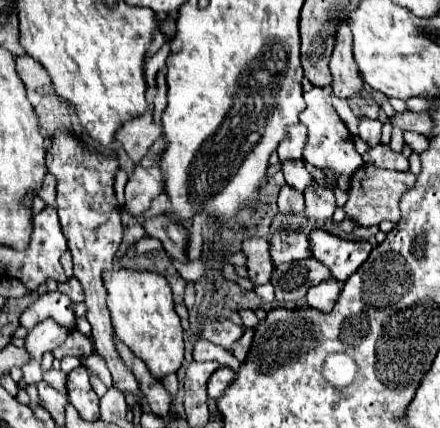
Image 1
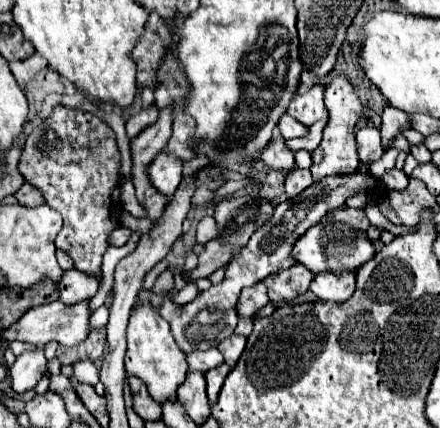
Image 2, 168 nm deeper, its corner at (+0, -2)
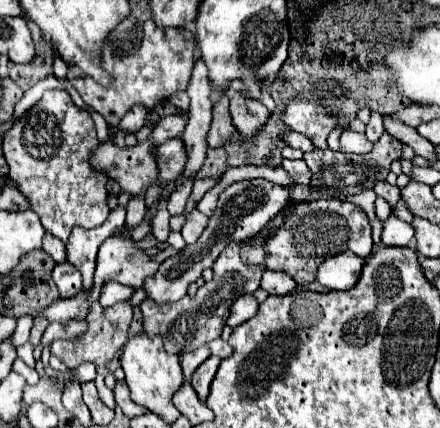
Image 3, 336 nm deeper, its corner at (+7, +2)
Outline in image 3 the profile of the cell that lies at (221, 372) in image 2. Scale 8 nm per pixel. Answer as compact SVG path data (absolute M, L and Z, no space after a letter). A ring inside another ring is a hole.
M208 357L208 361L204 361L204 365L200 365L200 369L196 369L196 373L192 375L192 387L198 393L200 401L206 401L218 365L220 365L220 357Z

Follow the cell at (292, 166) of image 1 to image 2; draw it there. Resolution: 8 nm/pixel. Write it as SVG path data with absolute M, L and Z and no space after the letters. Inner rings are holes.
M275 135L273 143L267 145L265 153L261 153L259 157L271 169L279 169L279 171L295 171L297 169L293 153L285 147L285 139L281 135Z

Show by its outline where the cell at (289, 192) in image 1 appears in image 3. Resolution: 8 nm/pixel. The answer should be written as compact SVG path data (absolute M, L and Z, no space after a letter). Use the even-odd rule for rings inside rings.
M284 159L282 161L282 167L290 173L290 177L296 181L296 183L302 183L302 185L310 185L310 169L304 161L290 161L290 159Z

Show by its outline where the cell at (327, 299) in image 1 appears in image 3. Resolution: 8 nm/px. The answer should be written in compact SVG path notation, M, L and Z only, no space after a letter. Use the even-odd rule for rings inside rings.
M344 251L344 253L338 253L334 257L328 257L320 265L316 281L330 291L352 289L360 279L362 267L364 267L362 257L358 257L352 251Z

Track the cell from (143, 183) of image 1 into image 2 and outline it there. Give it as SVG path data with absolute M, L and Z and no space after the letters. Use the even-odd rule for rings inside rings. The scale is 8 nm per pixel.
M159 153L153 163L149 165L147 169L147 175L149 175L149 181L151 185L163 193L163 195L173 195L181 183L181 159L175 159L171 155L165 155L165 153Z

